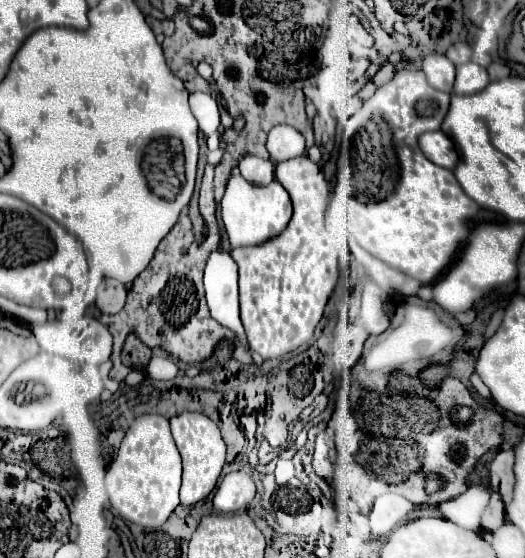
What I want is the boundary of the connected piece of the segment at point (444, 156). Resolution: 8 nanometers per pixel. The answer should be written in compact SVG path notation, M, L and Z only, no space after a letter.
M441 130L437 132L425 132L419 138L419 146L423 150L423 154L437 166L453 170L457 166L459 154L455 150L455 144L451 142L449 136L445 136Z

